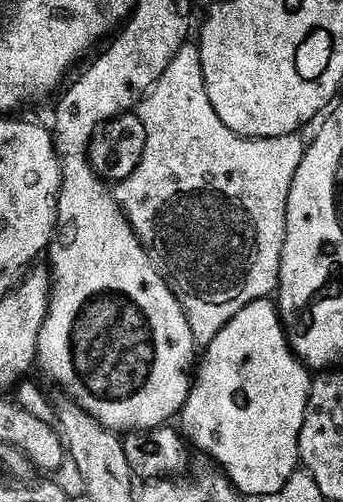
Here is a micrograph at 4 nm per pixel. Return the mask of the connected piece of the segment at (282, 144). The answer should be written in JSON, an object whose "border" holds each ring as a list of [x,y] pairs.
{"border":[[[183,44],[178,47],[172,64],[168,64],[164,76],[160,76],[158,83],[142,99],[136,113],[142,118],[144,128],[147,130],[147,147],[144,148],[144,156],[140,160],[139,167],[127,179],[117,183],[112,193],[126,217],[130,219],[130,226],[138,233],[142,245],[152,248],[158,269],[162,271],[166,281],[170,283],[170,289],[178,295],[178,302],[186,311],[186,319],[190,321],[195,343],[205,348],[245,306],[261,298],[270,298],[278,289],[282,253],[286,243],[288,196],[292,192],[292,180],[296,180],[296,172],[300,168],[302,157],[306,154],[307,143],[301,142],[298,134],[285,134],[279,138],[242,138],[236,132],[232,132],[232,128],[228,128],[228,124],[224,124],[224,120],[216,116],[216,108],[212,108],[212,100],[208,100],[202,71],[202,51],[197,45]]]}

